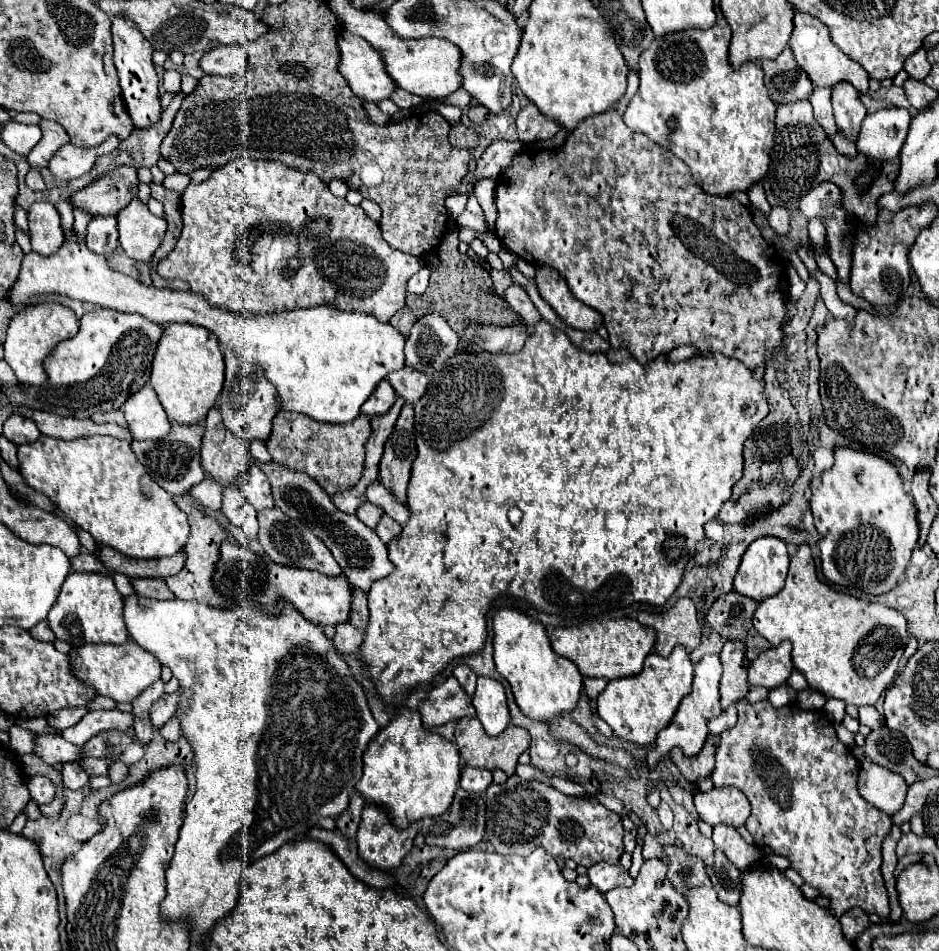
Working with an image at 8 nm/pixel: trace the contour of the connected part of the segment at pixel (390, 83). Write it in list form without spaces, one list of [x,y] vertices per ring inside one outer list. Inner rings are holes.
[[[350,32],[340,36],[338,46],[340,72],[346,76],[352,92],[368,102],[390,98],[390,94],[396,90],[396,84],[384,68],[382,54],[362,36],[354,36]]]

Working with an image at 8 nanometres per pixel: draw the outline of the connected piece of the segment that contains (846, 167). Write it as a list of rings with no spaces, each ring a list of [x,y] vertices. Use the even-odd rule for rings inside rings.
[[[796,100],[792,104],[776,104],[776,132],[774,132],[774,148],[770,154],[768,174],[762,178],[762,186],[766,190],[766,198],[772,206],[782,208],[798,208],[798,200],[820,182],[834,182],[840,190],[848,190],[854,186],[854,176],[858,174],[860,162],[868,160],[862,152],[854,158],[840,154],[832,140],[826,136],[824,128],[816,120],[812,112],[810,100]]]

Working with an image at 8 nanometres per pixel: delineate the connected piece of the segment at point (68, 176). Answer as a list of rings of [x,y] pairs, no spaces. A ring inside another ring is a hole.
[[[117,136],[108,137],[106,144],[102,144],[102,148],[78,148],[68,142],[56,150],[56,156],[52,156],[48,168],[60,180],[74,180],[82,174],[88,174],[90,168],[94,166],[94,160],[100,154],[108,154],[118,146],[120,146],[120,140]]]

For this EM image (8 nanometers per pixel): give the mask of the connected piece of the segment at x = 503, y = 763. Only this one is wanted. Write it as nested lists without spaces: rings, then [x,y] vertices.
[[[460,718],[458,724],[456,724],[456,744],[458,744],[458,750],[460,750],[460,756],[464,758],[464,762],[468,766],[474,766],[474,768],[486,768],[486,770],[494,770],[494,768],[500,768],[504,770],[508,776],[514,776],[516,774],[516,764],[518,764],[518,756],[528,750],[528,742],[530,742],[530,734],[524,730],[524,728],[518,728],[514,724],[508,724],[508,728],[496,736],[496,738],[490,738],[480,720],[478,718]]]

